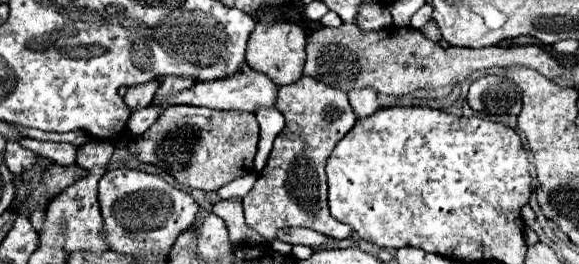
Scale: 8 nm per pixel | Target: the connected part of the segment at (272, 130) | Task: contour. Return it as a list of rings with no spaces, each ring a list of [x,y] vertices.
[[[257,107],[255,117],[257,117],[257,121],[259,121],[261,133],[259,133],[257,155],[255,155],[255,159],[253,159],[253,169],[255,169],[255,173],[261,173],[261,169],[263,169],[265,163],[267,163],[271,145],[273,145],[275,137],[281,133],[285,121],[283,121],[283,115],[281,115],[277,109],[269,109],[269,107]]]

